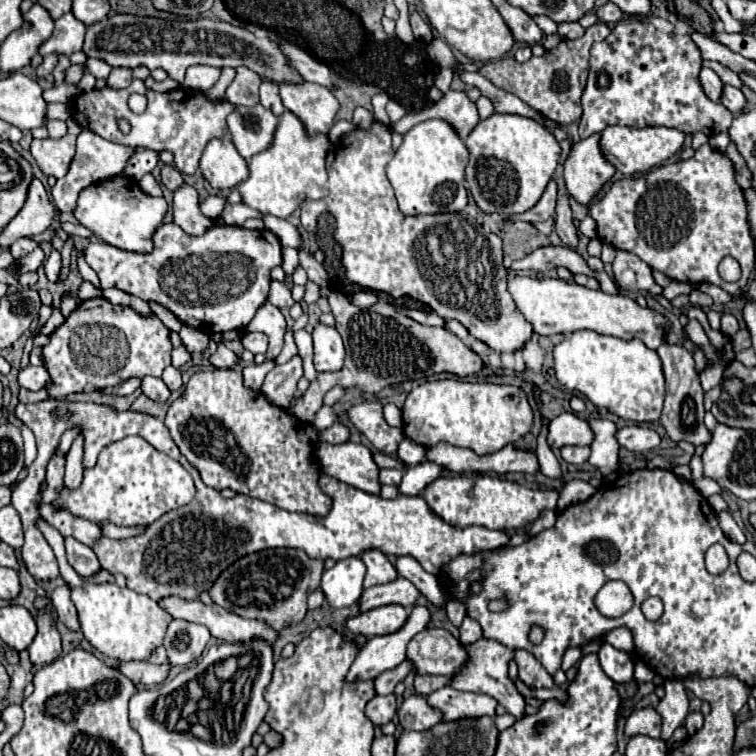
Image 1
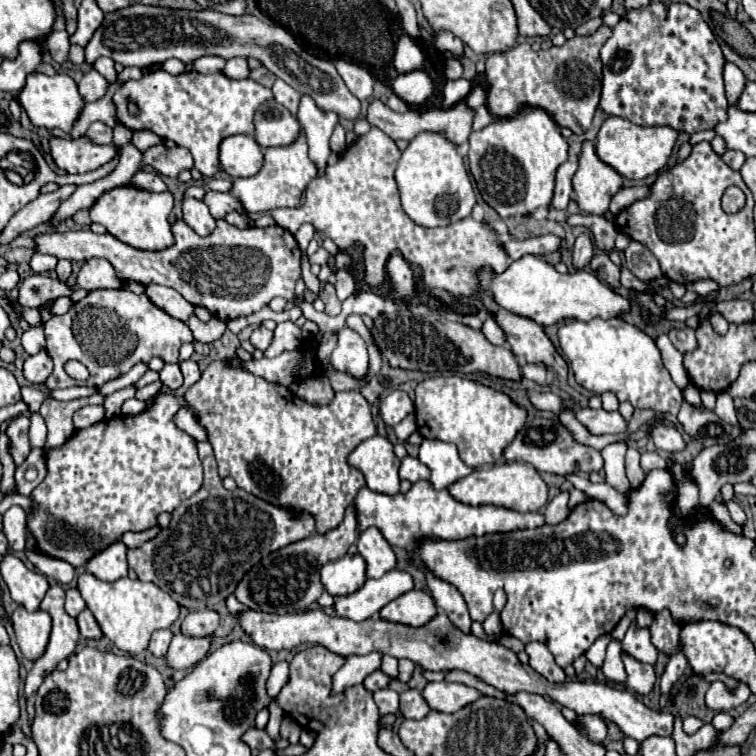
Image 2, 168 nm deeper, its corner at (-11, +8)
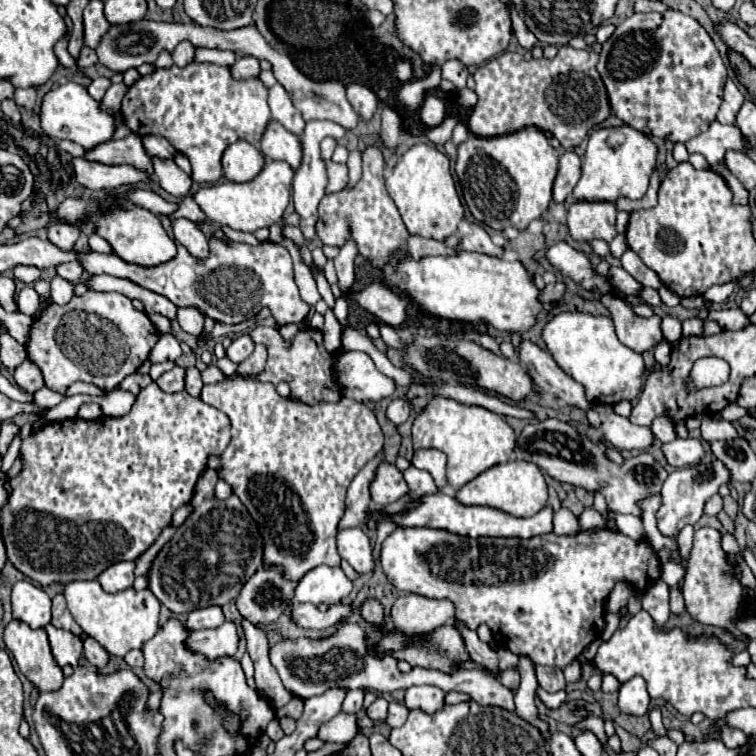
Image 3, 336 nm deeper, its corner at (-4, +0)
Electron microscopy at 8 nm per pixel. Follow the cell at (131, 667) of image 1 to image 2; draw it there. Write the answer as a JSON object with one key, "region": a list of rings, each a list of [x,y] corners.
{"region":[[[181,607],[179,618],[171,626],[174,637],[166,654],[166,664],[172,670],[188,670],[192,668],[196,662],[200,662],[210,648],[210,638],[186,638],[180,631],[181,621],[187,614],[187,609]]]}

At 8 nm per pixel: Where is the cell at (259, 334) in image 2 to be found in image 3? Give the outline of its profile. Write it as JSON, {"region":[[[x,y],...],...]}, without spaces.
{"region":[[[243,334],[243,336],[235,338],[229,348],[225,348],[225,356],[227,356],[231,362],[239,364],[239,362],[243,362],[243,360],[253,352],[253,348],[255,348],[255,344],[253,344],[253,340],[249,338],[249,334]]]}

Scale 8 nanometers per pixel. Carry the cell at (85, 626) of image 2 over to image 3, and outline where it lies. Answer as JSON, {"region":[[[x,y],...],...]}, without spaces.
{"region":[[[85,638],[83,640],[83,646],[85,646],[85,658],[95,666],[95,668],[105,668],[107,662],[109,662],[109,652],[93,638]]]}

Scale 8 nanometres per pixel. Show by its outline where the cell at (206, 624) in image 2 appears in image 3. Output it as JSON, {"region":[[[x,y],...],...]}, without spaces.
{"region":[[[213,606],[213,608],[197,608],[189,612],[189,618],[185,624],[189,630],[201,630],[201,628],[217,628],[223,622],[225,622],[225,616],[221,606]]]}

